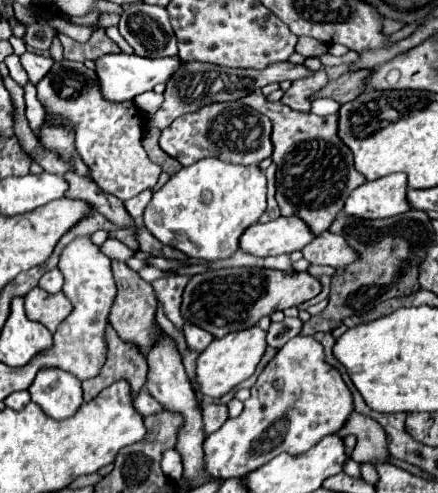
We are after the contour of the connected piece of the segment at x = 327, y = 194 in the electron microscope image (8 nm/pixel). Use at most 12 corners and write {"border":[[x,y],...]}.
{"border":[[241,98],[273,122],[277,204],[315,236],[365,182],[315,116]]}

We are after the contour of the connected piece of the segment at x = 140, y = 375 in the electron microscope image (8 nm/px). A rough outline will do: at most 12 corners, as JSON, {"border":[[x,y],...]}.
{"border":[[105,330],[109,350],[101,374],[83,382],[85,402],[117,378],[133,396],[145,384],[147,356]]}

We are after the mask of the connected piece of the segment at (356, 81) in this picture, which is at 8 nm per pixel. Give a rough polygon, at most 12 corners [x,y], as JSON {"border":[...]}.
{"border":[[369,70],[347,72],[331,80],[313,98],[333,98],[339,104],[361,94]]}

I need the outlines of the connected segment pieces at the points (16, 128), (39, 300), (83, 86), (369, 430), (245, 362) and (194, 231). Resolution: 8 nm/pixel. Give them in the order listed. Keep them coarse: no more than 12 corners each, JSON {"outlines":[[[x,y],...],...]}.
{"outlines":[[[3,80],[13,98],[13,132],[45,172],[63,176],[69,166],[45,150],[25,118],[23,88]],[[37,286],[25,296],[25,312],[55,332],[73,312],[63,292]],[[63,58],[37,84],[77,122],[77,152],[125,202],[157,184],[135,102],[101,98],[95,70]],[[353,412],[341,438],[357,436],[359,464],[387,464],[389,438],[369,418]],[[259,326],[213,340],[197,358],[199,392],[221,398],[267,350]],[[203,158],[143,222],[189,258],[221,260],[267,208],[259,166]]]}

